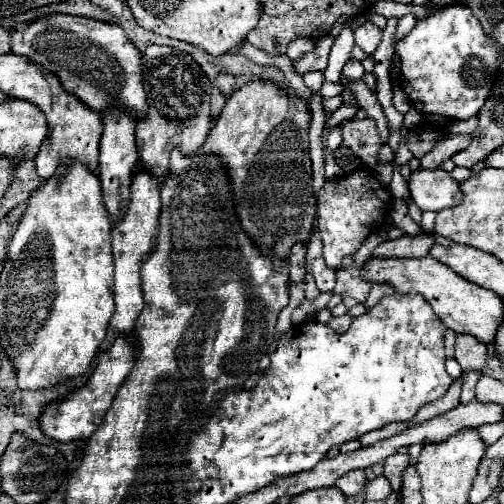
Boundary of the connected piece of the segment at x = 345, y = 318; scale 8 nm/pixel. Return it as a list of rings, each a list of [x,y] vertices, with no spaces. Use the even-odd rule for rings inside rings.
[[[341,315],[341,317],[331,317],[331,329],[337,333],[345,333],[351,325],[351,315]]]

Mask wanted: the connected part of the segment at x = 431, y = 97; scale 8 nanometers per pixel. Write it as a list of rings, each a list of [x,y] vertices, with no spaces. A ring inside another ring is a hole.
[[[447,5],[433,15],[419,19],[417,25],[395,45],[395,51],[401,57],[401,89],[409,95],[413,107],[421,113],[441,113],[449,119],[469,119],[481,111],[503,63],[503,47],[483,31],[473,11],[465,5]]]

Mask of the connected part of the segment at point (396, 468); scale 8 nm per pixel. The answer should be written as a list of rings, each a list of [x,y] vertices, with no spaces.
[[[393,453],[391,457],[385,459],[385,477],[389,479],[393,491],[401,489],[401,471],[409,463],[413,463],[413,459],[409,455],[403,455],[403,453]]]

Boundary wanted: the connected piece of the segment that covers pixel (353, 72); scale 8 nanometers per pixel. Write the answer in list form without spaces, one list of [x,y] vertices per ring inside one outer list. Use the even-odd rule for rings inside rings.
[[[349,59],[349,61],[345,63],[345,67],[343,67],[341,75],[343,75],[343,77],[349,81],[349,83],[353,83],[353,81],[359,81],[359,79],[363,79],[363,75],[365,75],[365,69],[363,69],[361,61],[357,61],[357,59]]]

